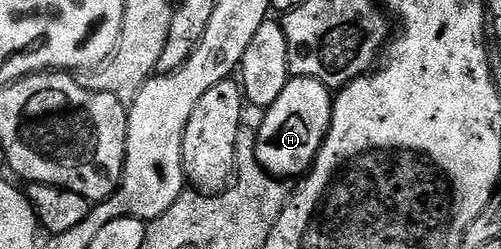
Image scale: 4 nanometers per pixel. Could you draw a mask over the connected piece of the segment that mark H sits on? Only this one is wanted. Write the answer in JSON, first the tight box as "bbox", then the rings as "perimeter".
{"bbox":[256,76,334,179],"perimeter":[[[293,76],[286,83],[282,95],[263,114],[264,122],[256,129],[256,158],[260,160],[260,166],[273,177],[289,179],[288,177],[299,178],[307,174],[316,162],[316,156],[320,154],[320,149],[324,145],[324,140],[328,134],[328,129],[332,126],[332,103],[334,93],[327,85],[321,81],[315,81],[309,77]]]}

